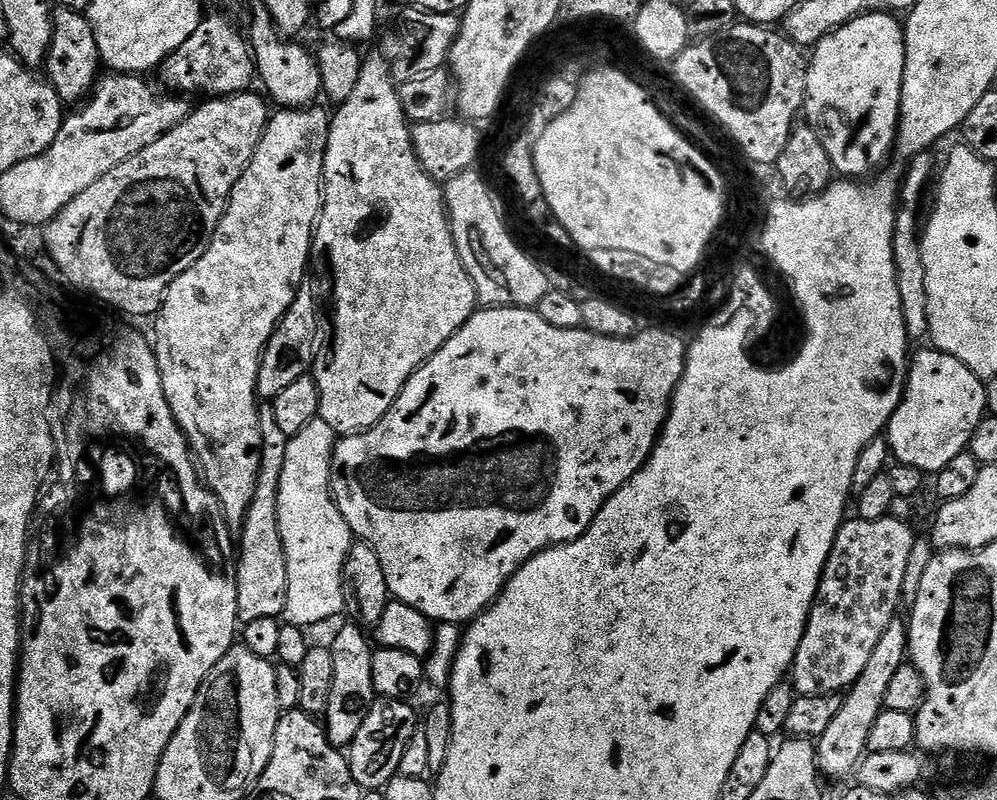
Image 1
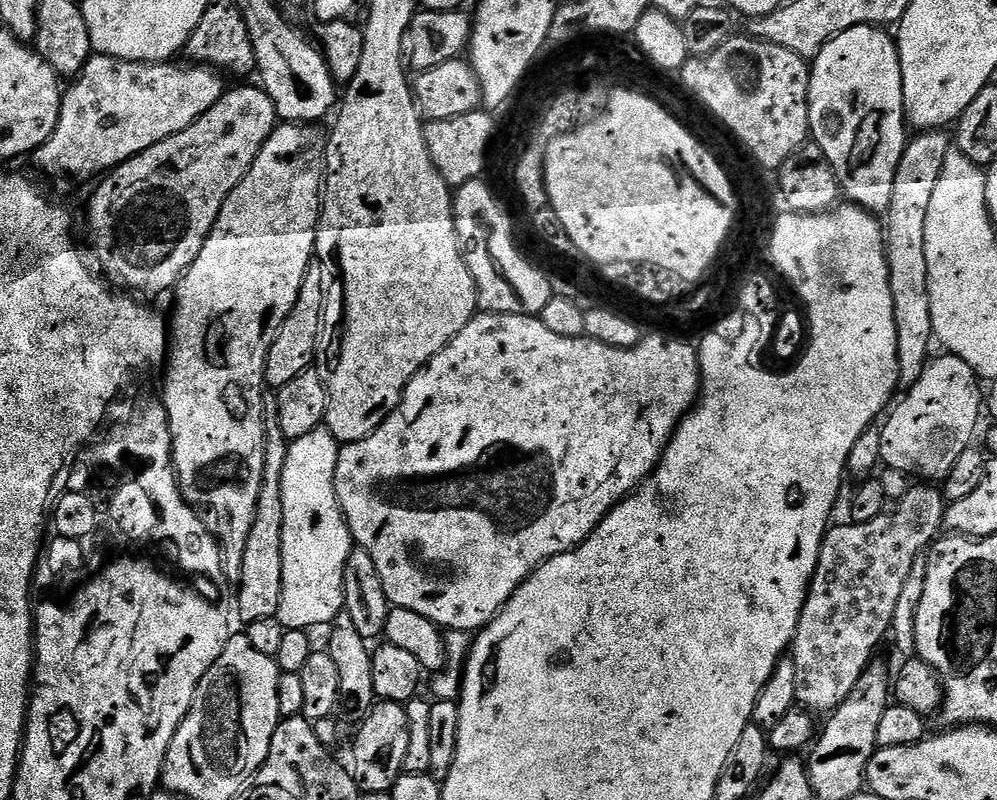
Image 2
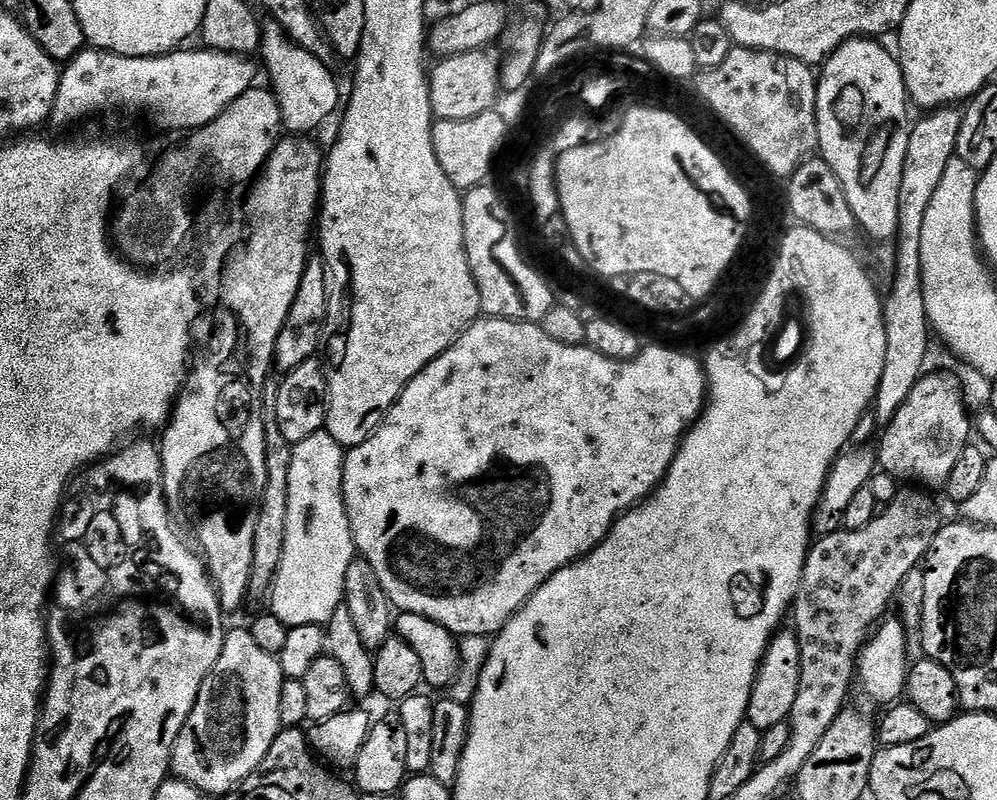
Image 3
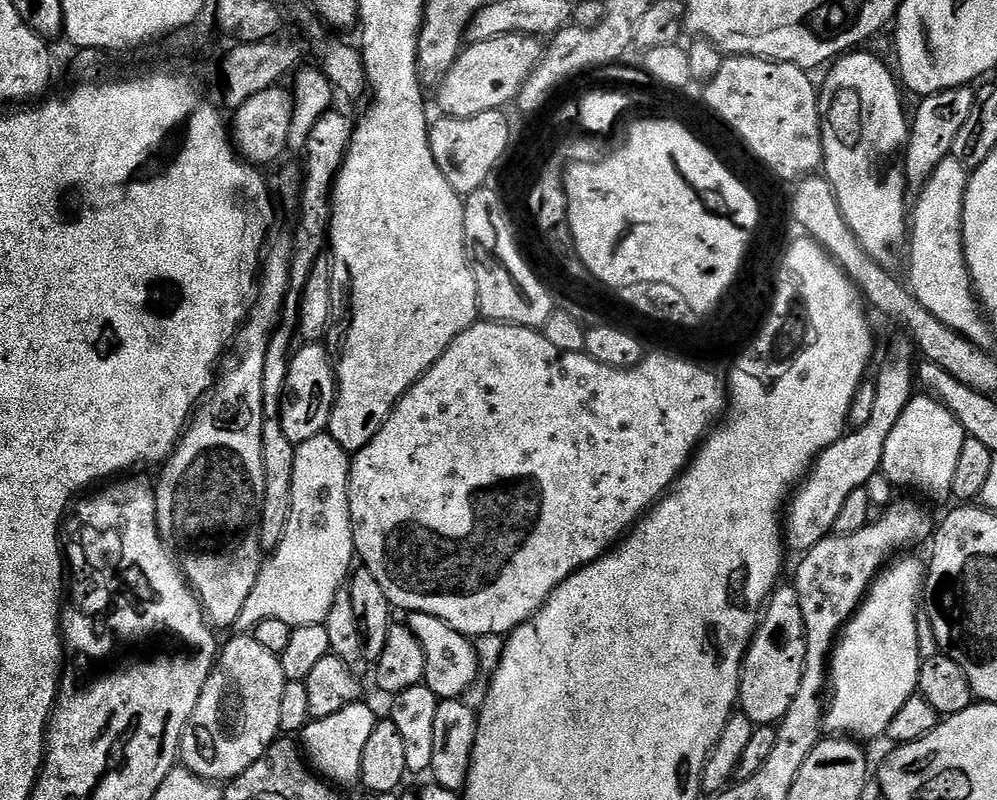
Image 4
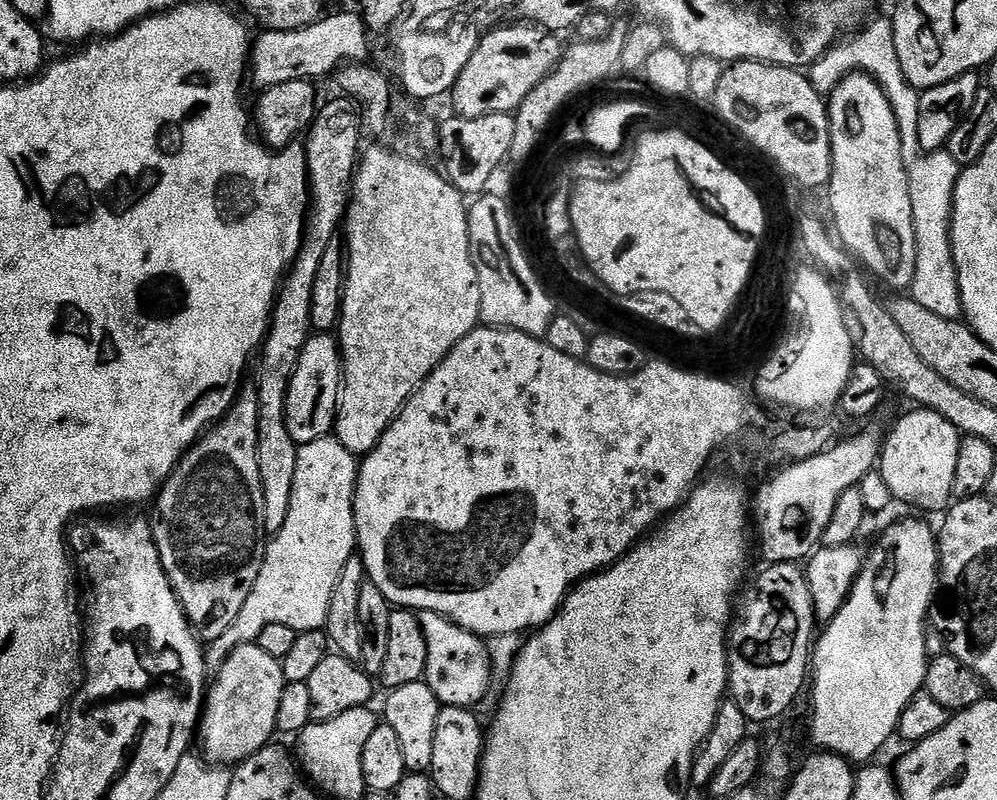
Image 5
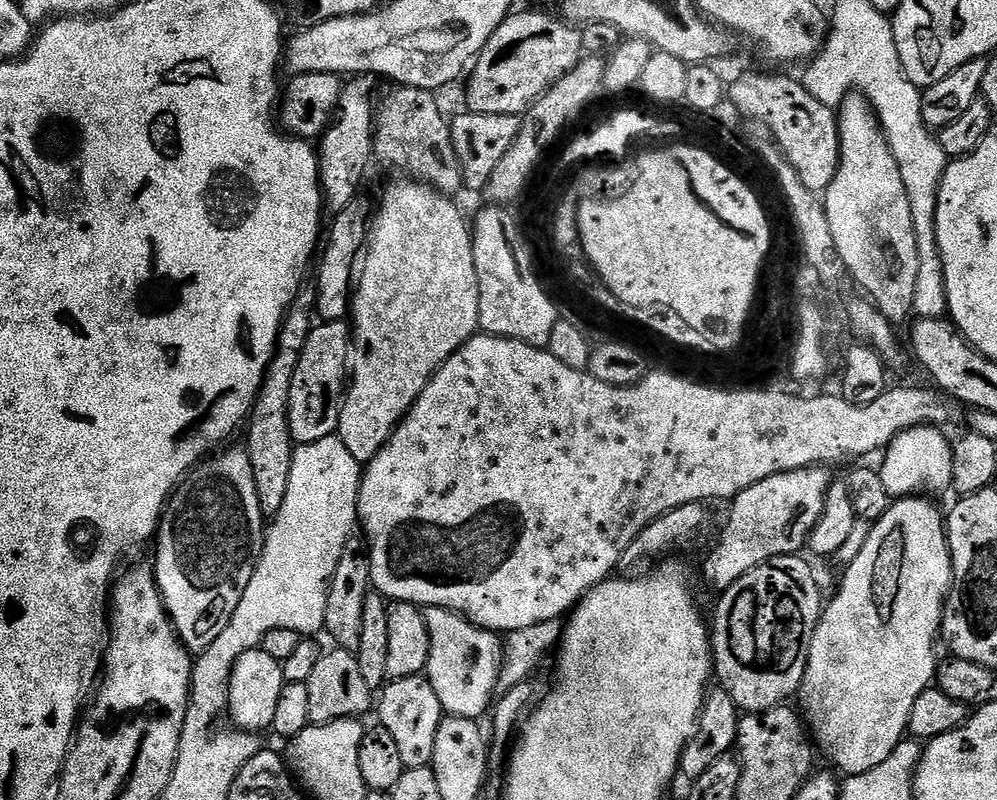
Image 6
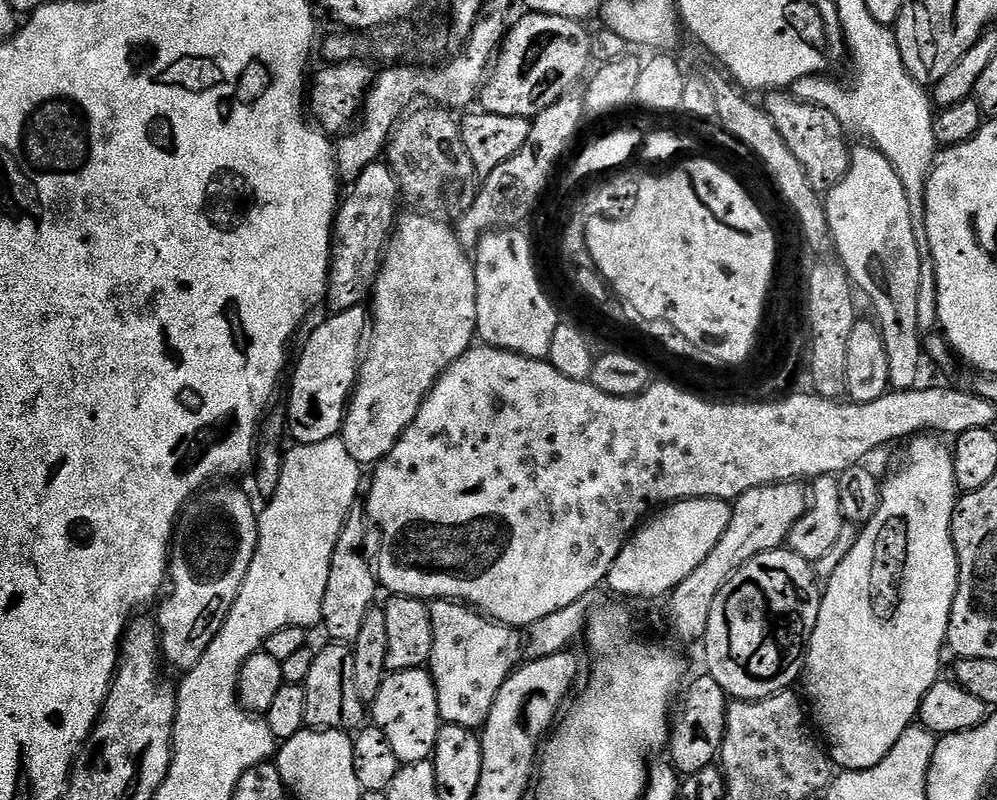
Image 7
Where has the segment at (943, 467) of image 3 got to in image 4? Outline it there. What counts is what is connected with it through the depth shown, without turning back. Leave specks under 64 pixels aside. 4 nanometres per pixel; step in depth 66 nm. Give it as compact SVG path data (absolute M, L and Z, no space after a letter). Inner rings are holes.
M927 394L913 395L886 438L881 472L895 487L906 486L932 496L947 497L952 491L955 467L967 437L967 432L944 404Z

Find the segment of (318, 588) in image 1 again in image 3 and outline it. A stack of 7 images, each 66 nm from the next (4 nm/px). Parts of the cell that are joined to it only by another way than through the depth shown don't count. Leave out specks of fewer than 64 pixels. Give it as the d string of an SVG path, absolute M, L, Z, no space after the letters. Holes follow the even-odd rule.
M327 430L298 442L291 449L288 471L288 509L286 510L286 542L282 550L282 562L270 589L271 615L282 618L289 629L307 624L327 625L328 619L344 603L346 570L357 555L356 543L350 530L350 522L344 505L344 457L346 450Z

